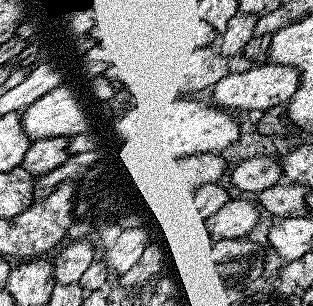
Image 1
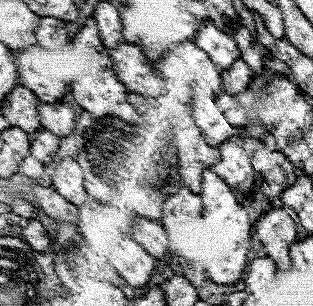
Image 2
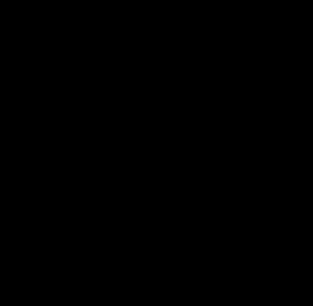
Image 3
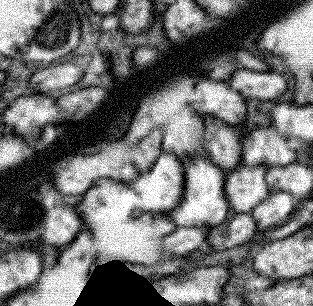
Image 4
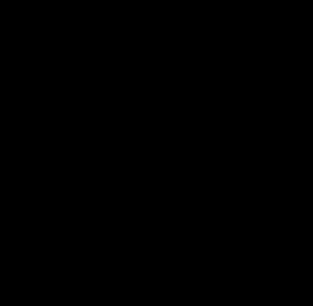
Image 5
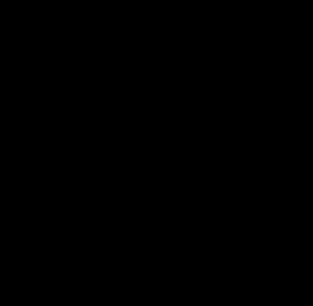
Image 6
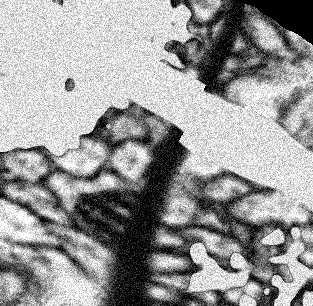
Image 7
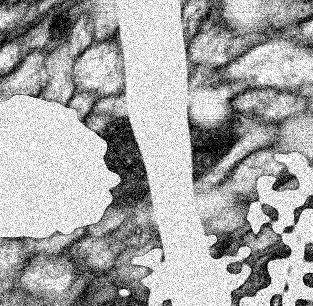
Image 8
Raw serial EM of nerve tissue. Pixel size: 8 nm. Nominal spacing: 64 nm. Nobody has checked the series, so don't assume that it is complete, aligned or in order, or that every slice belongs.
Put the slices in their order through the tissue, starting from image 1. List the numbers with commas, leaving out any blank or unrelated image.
1, 2, 8, 7, 4

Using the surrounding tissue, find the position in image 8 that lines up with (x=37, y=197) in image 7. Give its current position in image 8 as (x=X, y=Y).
(x=277, y=103)

